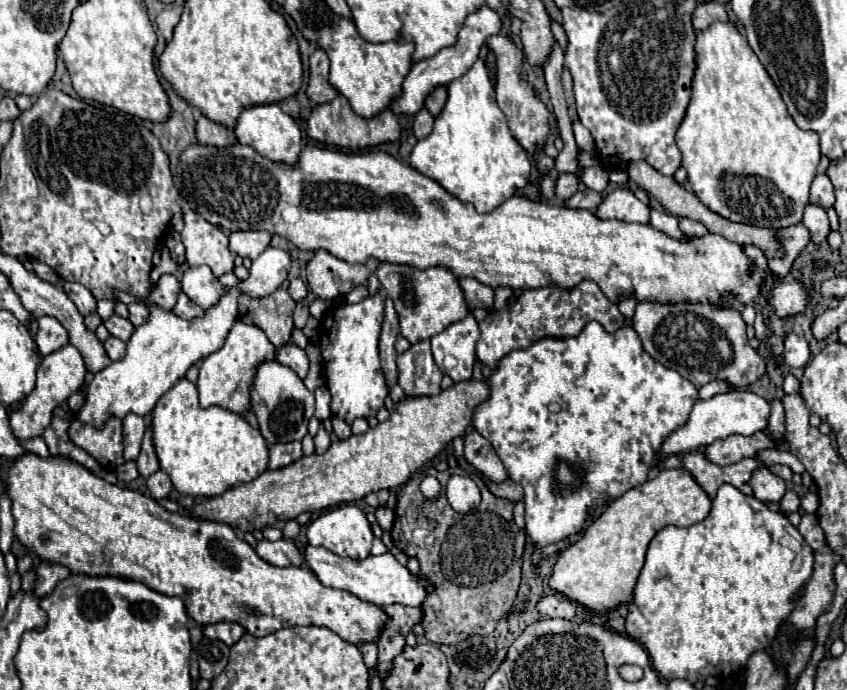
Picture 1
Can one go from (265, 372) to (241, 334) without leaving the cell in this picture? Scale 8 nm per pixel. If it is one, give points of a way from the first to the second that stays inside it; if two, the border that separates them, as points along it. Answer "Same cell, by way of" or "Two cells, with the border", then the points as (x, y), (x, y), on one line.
Two cells, with the border (251, 410), (250, 385), (256, 367), (260, 363), (275, 360)

